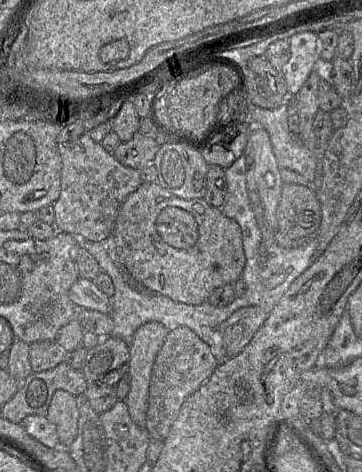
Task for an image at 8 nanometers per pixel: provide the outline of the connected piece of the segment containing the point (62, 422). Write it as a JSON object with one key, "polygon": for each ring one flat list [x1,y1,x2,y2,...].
{"polygon":[[65,390,55,391,46,418,55,425,60,446,68,448,74,441,78,428,79,411,76,396]]}

